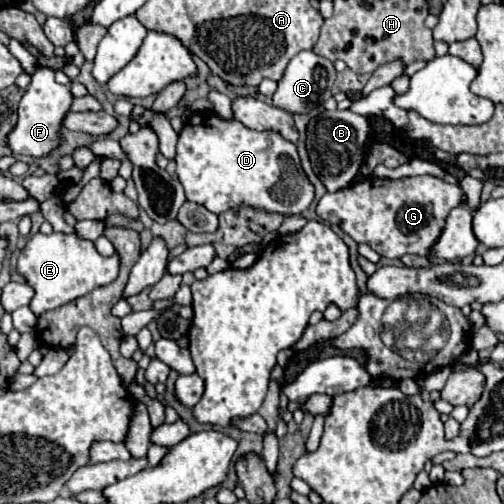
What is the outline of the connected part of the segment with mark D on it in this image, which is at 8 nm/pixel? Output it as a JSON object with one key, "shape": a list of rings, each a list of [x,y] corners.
{"shape":[[[212,111],[194,113],[184,125],[178,139],[176,173],[178,181],[184,187],[186,199],[204,205],[212,213],[224,213],[236,205],[250,205],[268,213],[296,215],[306,211],[314,201],[314,187],[302,169],[294,143],[282,139],[272,131],[250,131],[238,121],[224,121]]]}

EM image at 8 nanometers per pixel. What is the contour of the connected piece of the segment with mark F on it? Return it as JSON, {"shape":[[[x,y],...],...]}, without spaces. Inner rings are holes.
{"shape":[[[38,67],[32,75],[32,83],[28,91],[22,95],[18,105],[18,121],[8,133],[8,149],[12,155],[28,155],[28,157],[46,157],[58,145],[62,145],[62,123],[66,113],[70,111],[72,95],[66,85],[54,81],[54,71],[48,67]]]}

